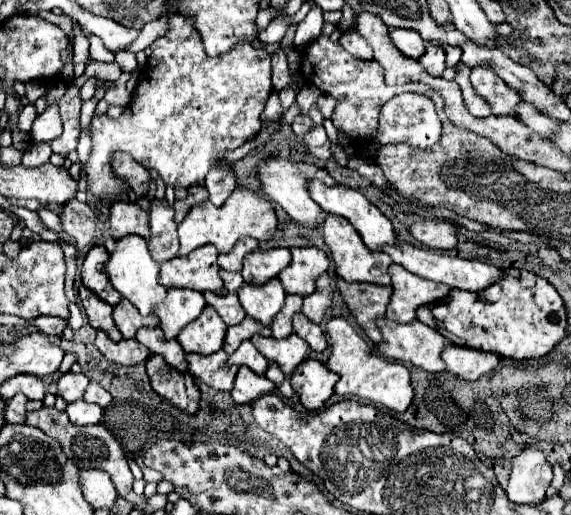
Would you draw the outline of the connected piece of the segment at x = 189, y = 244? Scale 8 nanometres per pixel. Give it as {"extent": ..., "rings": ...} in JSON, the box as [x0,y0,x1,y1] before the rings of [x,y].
{"extent":[178,189,276,255],"rings":[[[236,189],[222,207],[214,207],[212,203],[200,203],[194,205],[190,209],[190,213],[184,217],[184,221],[178,225],[178,237],[180,237],[180,249],[178,255],[188,255],[190,251],[198,249],[200,245],[212,243],[220,253],[228,253],[232,251],[234,243],[248,235],[254,237],[258,241],[268,241],[272,239],[274,231],[276,231],[276,215],[272,205],[258,197],[254,191],[246,191],[246,189]]]}

